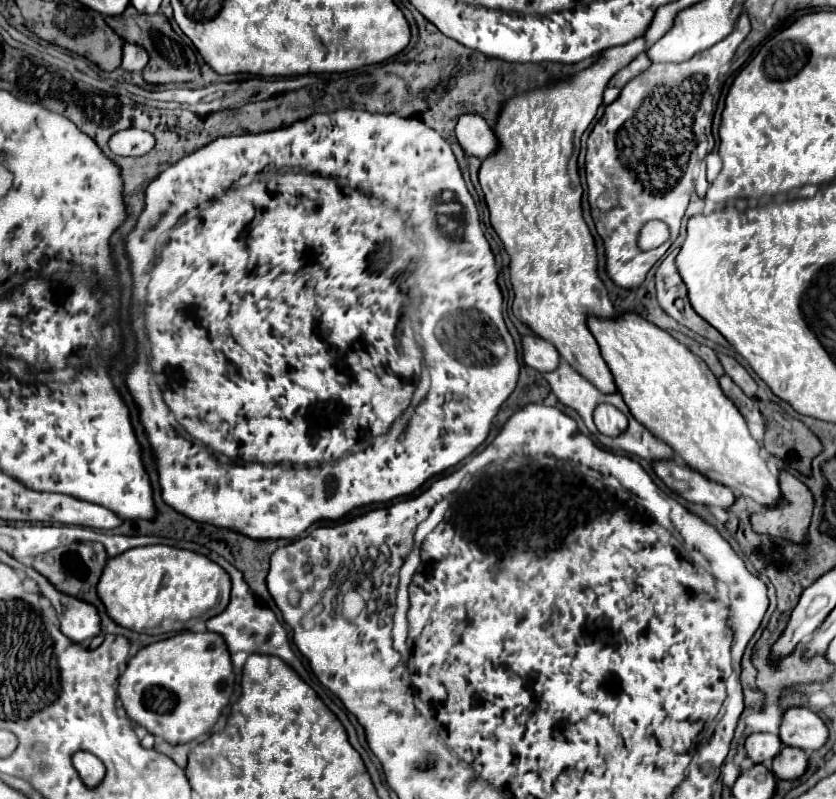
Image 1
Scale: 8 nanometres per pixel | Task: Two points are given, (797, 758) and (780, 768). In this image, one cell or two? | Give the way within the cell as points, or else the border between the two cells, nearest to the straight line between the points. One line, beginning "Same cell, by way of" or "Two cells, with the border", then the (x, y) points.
Same cell, by way of (781, 768)

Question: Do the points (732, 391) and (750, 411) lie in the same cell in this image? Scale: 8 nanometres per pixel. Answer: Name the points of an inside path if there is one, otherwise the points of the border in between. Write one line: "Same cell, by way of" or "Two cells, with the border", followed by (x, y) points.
Same cell, by way of (741, 401)

